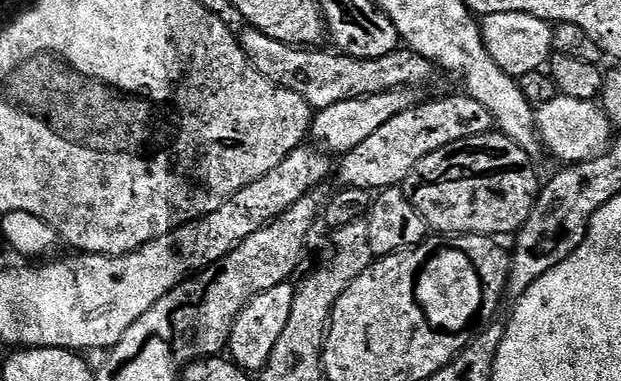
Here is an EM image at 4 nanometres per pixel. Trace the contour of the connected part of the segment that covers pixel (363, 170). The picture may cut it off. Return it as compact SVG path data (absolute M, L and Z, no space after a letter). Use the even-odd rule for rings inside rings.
M459 94L448 95L445 99L432 99L429 103L417 102L410 109L406 109L406 113L398 113L398 117L386 121L386 125L378 125L378 130L370 137L366 137L366 141L362 141L362 145L354 145L354 149L343 152L341 159L344 160L338 163L334 171L335 178L340 178L339 186L364 189L373 193L379 193L385 187L401 186L404 178L414 169L414 165L418 165L418 161L422 161L422 157L430 157L430 153L434 153L454 141L466 141L466 137L478 137L493 130L494 120L490 109L486 109L486 105L476 101L470 94Z

